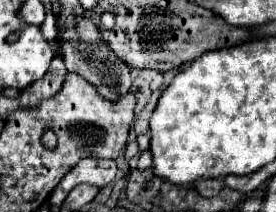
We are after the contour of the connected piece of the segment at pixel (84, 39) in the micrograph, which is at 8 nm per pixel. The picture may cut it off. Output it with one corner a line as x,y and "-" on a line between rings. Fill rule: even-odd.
81,17
81,19
75,19
73,27
67,27
65,23
57,23
57,29
59,29
59,37
57,37
59,51
55,57
63,59
69,73
83,75
83,79
87,79
89,83
93,83
93,87
97,87
97,93
103,99
117,101
121,99
121,95
129,93
129,87
131,87
129,67
105,45
99,33
99,25
95,21

